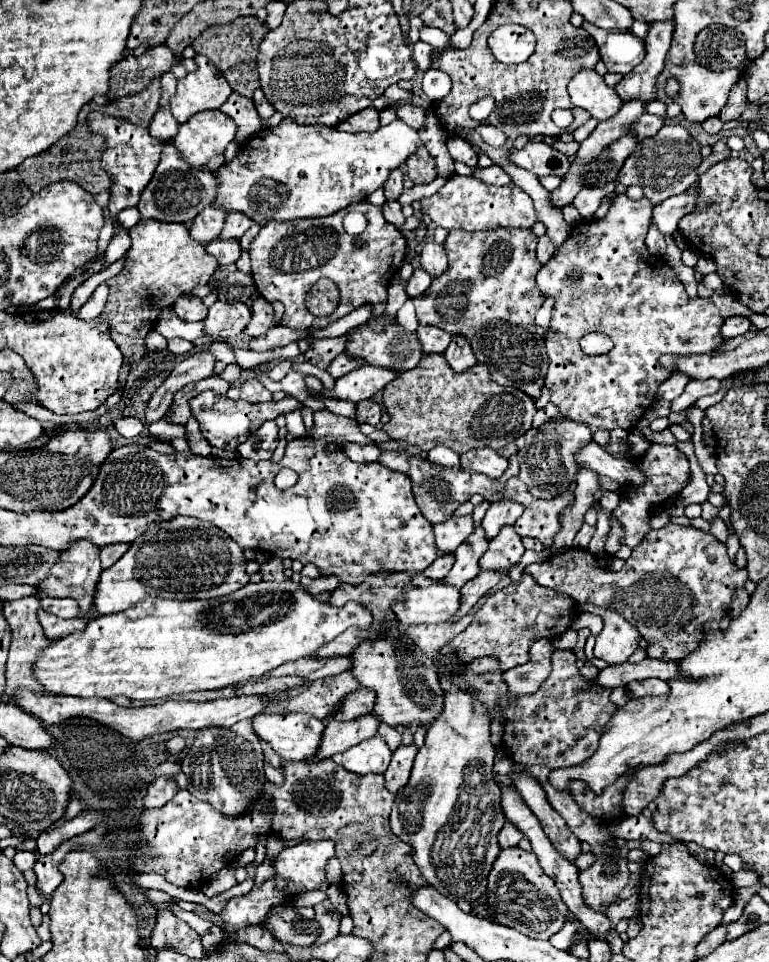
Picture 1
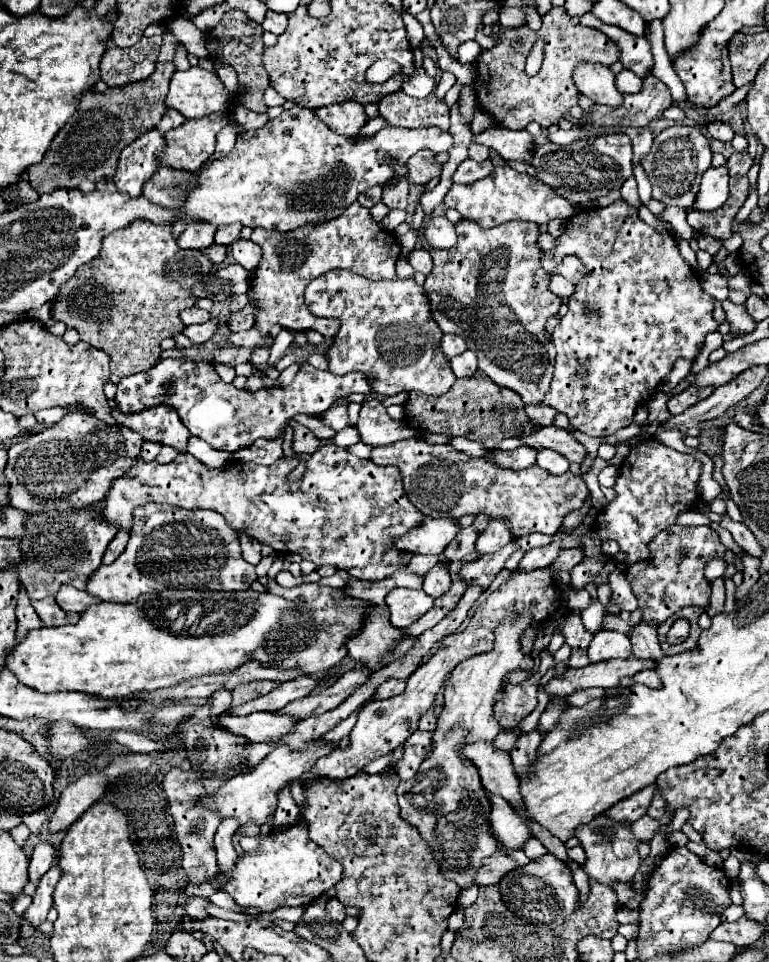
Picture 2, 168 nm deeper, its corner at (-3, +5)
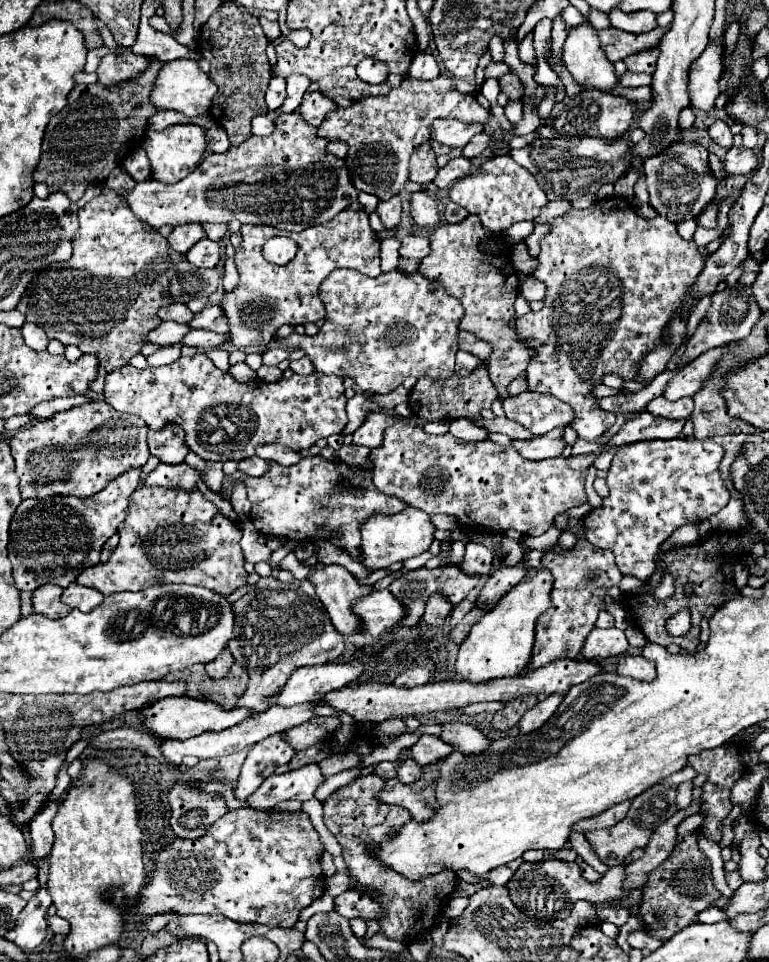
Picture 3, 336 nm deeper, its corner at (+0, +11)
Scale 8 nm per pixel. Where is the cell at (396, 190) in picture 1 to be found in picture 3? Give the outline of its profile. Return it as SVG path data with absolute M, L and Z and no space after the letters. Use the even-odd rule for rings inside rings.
M389 198L387 202L381 200L377 206L377 214L381 216L385 228L395 228L399 226L399 218L401 218L401 198Z

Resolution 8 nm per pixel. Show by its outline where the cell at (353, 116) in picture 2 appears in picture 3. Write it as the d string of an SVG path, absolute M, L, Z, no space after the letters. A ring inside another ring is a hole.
M305 92L303 102L299 104L299 112L313 126L319 126L319 122L323 122L323 118L327 118L327 114L331 114L331 110L339 110L337 102L325 98L319 92Z

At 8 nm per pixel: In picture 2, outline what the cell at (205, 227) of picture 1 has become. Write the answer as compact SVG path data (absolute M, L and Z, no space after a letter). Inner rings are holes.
M188 224L182 236L178 238L178 246L184 250L202 250L214 242L216 228L210 224Z

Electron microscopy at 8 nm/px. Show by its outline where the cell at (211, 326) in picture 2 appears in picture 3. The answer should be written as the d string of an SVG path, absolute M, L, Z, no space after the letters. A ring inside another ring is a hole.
M161 322L151 334L149 334L149 342L153 344L163 344L163 346L169 346L169 344L179 344L185 334L189 332L191 328L187 324L177 324L177 322Z

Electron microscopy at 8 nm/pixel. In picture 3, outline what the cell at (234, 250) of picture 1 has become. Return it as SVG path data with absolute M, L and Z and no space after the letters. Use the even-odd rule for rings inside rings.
M203 238L199 240L189 252L187 252L187 260L199 268L215 268L217 262L221 258L221 250L219 250L219 244L209 240L209 238Z

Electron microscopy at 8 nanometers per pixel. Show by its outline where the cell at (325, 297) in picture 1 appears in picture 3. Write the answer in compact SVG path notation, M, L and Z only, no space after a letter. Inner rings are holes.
M339 268L333 270L319 286L319 298L323 300L326 316L325 324L315 336L307 334L289 334L285 338L275 338L281 346L287 348L303 348L305 354L313 360L315 368L323 374L335 374L341 378L353 378L361 390L371 394L389 394L407 376L413 378L435 378L447 380L455 372L455 352L457 348L457 332L459 320L463 316L461 302L453 296L445 294L445 290L437 288L437 284L419 272L403 274L401 270L383 272L377 278L367 278L357 270Z

